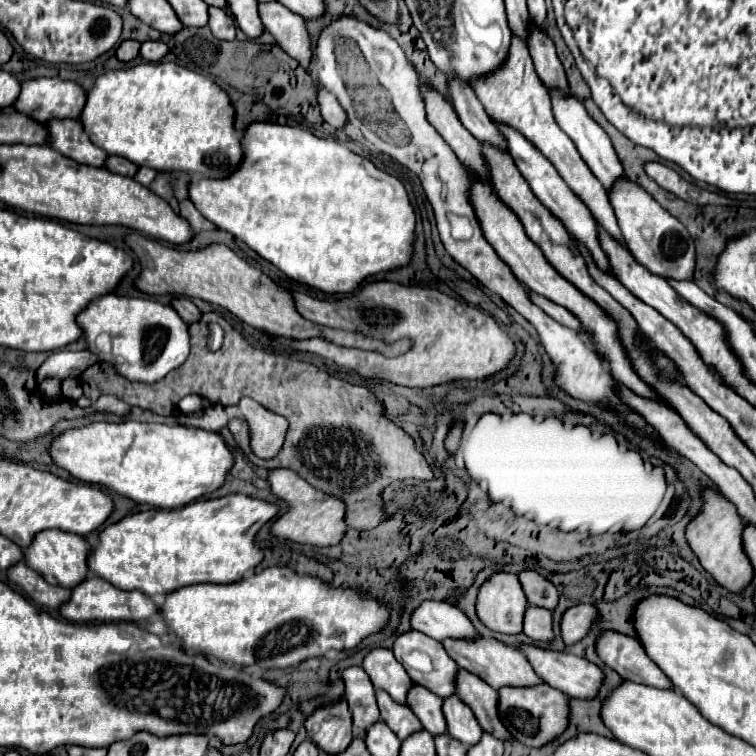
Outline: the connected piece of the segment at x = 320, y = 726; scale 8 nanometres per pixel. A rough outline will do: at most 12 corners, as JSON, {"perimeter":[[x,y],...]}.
{"perimeter":[[344,699],[320,705],[304,723],[308,737],[336,755],[352,741]]}

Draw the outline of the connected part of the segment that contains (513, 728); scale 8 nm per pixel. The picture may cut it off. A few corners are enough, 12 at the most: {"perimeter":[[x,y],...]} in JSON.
{"perimeter":[[546,683],[498,689],[498,717],[540,747],[566,729],[568,699]]}

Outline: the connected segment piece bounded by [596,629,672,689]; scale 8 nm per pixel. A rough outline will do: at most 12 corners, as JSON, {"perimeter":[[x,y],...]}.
{"perimeter":[[612,629],[596,655],[622,679],[672,689],[630,635]]}

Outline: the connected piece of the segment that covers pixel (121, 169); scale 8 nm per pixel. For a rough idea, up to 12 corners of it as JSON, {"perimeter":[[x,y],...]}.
{"perimeter":[[108,157],[104,167],[112,173],[132,177],[138,169],[124,157]]}

